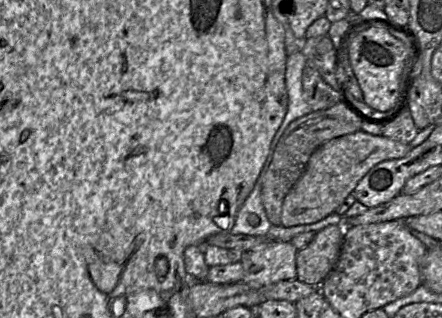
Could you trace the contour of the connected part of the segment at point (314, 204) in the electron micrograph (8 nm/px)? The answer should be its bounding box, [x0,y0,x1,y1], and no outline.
[281,130,414,227]

